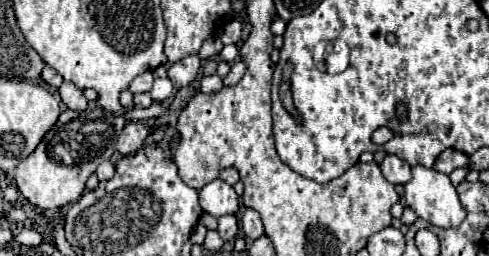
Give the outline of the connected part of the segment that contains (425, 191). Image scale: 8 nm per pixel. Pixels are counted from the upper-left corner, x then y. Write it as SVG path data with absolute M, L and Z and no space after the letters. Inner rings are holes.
M424 166L412 168L412 180L404 186L404 200L406 200L406 206L410 206L422 220L438 228L456 228L466 216L464 206L450 178L434 168L424 168Z

